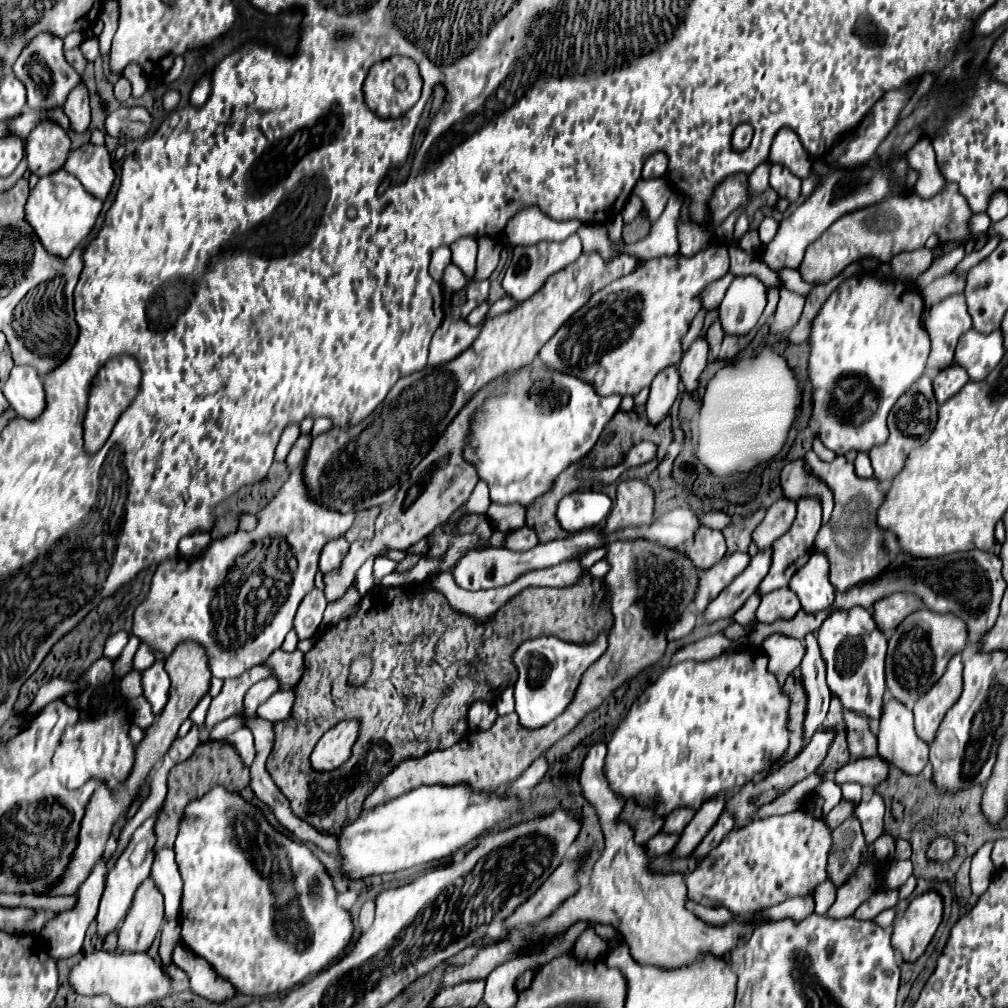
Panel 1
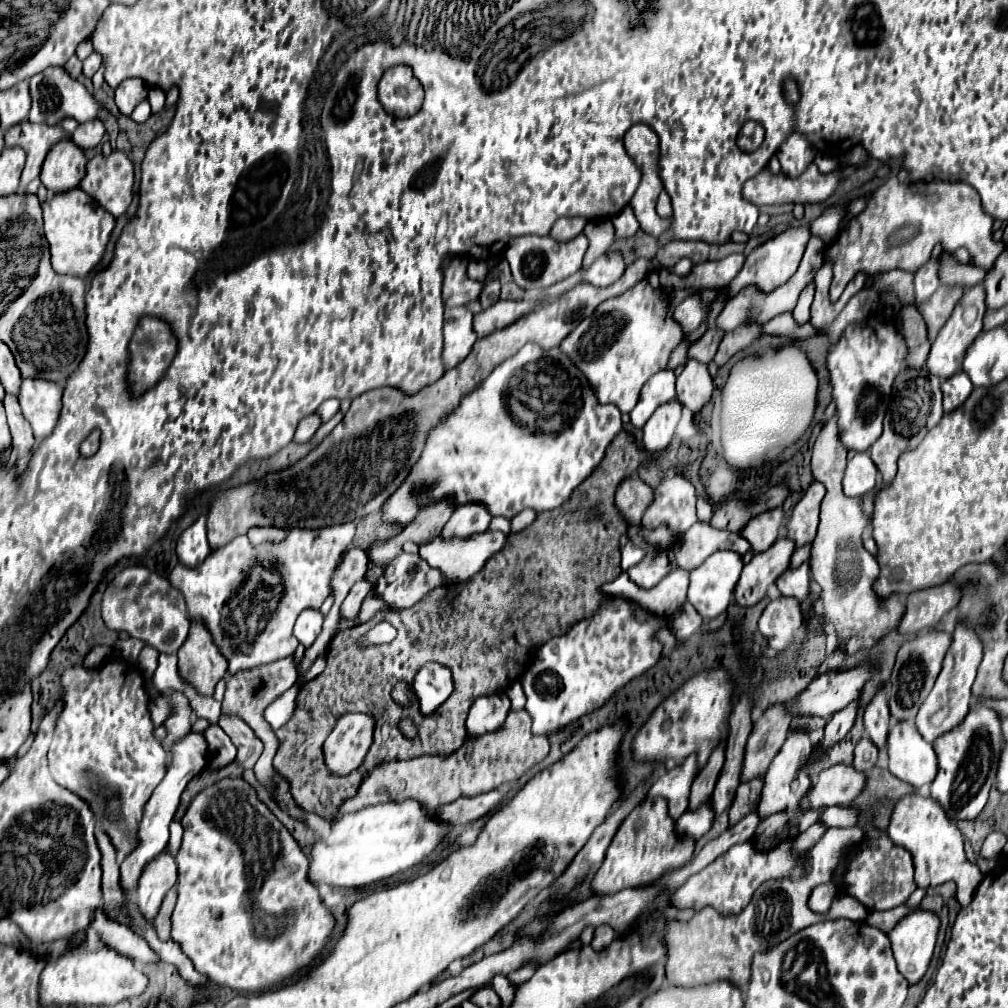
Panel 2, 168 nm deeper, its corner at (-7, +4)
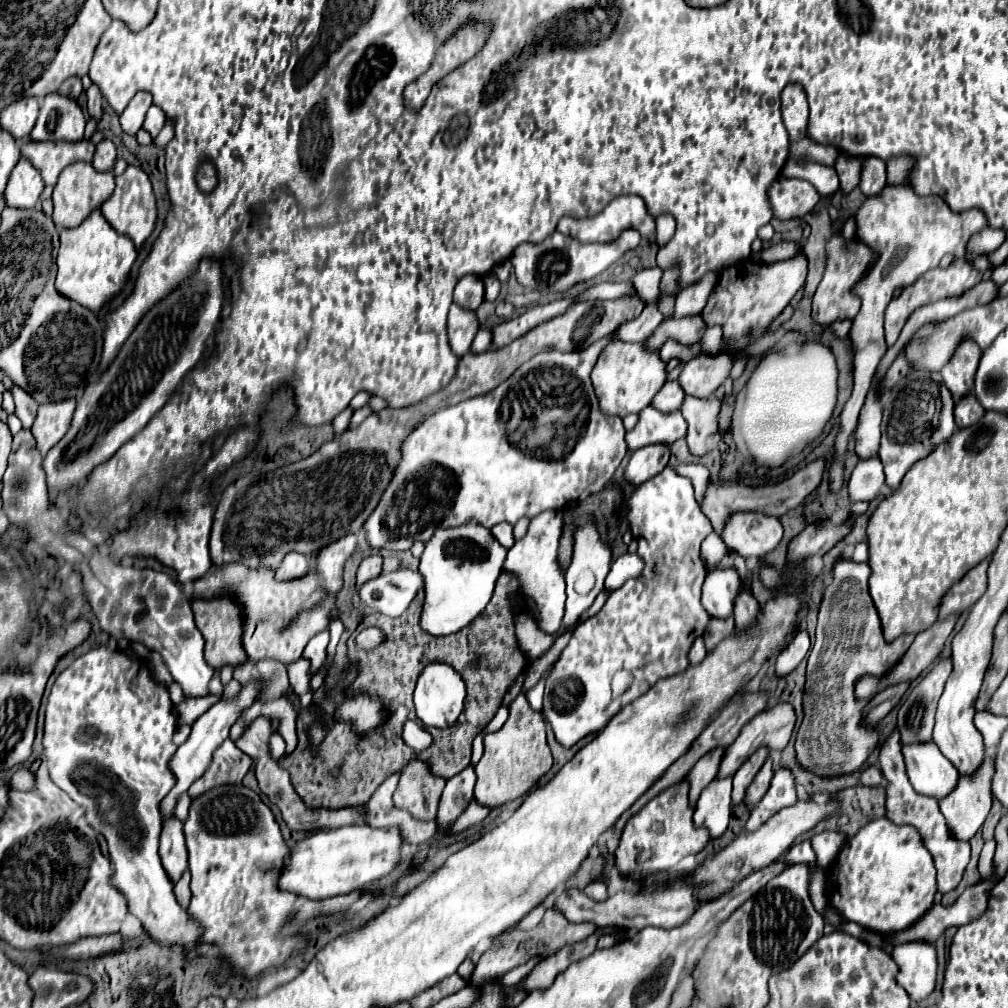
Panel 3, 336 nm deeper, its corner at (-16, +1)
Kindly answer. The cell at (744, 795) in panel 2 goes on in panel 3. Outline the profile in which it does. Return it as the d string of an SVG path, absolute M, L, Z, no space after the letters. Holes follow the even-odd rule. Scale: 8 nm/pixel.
M766 758L766 762L764 762L764 766L760 768L760 772L756 774L756 778L754 778L754 782L748 786L748 790L746 790L746 800L748 802L752 802L752 804L756 804L764 794L766 794L766 790L768 790L768 786L770 786L770 780L772 780L772 758Z

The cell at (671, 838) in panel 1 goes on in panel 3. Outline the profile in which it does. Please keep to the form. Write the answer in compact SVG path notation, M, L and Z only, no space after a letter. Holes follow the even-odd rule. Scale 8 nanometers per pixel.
M732 778L712 780L700 794L694 812L694 824L704 826L710 830L712 838L724 834L730 822L730 792L732 792Z

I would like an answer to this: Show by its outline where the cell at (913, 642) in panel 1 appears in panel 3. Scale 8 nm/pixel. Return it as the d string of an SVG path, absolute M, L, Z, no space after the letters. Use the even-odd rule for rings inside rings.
M940 660L928 676L914 682L906 692L898 710L898 732L902 736L902 744L932 742L936 706L950 672L952 662Z

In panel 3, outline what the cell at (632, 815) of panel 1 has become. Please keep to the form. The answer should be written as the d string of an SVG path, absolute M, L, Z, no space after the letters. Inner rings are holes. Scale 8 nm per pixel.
M714 748L714 750L708 752L706 756L702 756L702 758L696 762L694 770L686 776L686 780L690 782L690 802L692 802L692 806L696 804L700 792L712 782L712 778L716 778L718 766L720 766L720 762L722 762L724 752L726 752L726 748Z

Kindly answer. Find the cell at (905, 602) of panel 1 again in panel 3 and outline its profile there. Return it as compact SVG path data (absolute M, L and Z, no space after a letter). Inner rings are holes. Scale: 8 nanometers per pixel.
M990 558L980 562L976 568L972 568L960 582L956 582L950 592L944 596L940 604L940 618L954 614L954 612L964 612L972 608L980 596L986 592L986 570L988 570Z

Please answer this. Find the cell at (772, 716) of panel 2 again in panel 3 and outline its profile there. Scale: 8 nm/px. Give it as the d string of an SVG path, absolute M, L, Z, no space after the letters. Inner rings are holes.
M760 748L756 750L740 768L738 772L734 774L734 790L732 790L732 804L740 804L742 798L744 798L744 790L750 786L750 782L754 780L754 776L758 774L758 770L762 768L764 760L768 758L768 750L766 748Z

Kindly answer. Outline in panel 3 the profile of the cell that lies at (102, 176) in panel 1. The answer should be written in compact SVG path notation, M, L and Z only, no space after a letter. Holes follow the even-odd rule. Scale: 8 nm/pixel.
M128 166L122 176L116 176L116 190L114 190L112 198L108 198L102 204L102 214L118 234L124 234L134 242L136 250L140 250L144 246L144 242L154 232L158 214L156 214L156 198L152 192L150 178L140 166Z

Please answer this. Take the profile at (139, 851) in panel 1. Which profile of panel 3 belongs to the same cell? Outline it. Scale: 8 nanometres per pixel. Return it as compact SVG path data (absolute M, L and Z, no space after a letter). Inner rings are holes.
M248 682L248 686L242 686L242 690L234 696L234 698L222 698L220 702L216 702L208 712L204 712L194 724L192 724L192 732L188 736L188 740L178 748L178 752L174 754L172 762L170 762L170 770L176 774L176 786L172 788L172 792L162 800L160 804L160 810L162 810L162 818L170 818L174 814L174 804L176 804L176 798L186 792L190 788L190 784L194 780L198 780L206 768L210 766L210 760L212 760L212 752L228 738L228 732L232 728L232 724L240 718L240 714L250 708L262 694L262 684L260 682Z

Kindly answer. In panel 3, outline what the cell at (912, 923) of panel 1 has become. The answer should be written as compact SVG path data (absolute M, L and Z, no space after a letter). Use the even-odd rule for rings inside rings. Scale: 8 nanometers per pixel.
M924 942L896 944L892 960L898 966L896 982L908 992L910 1000L924 1000L936 984L936 950Z

